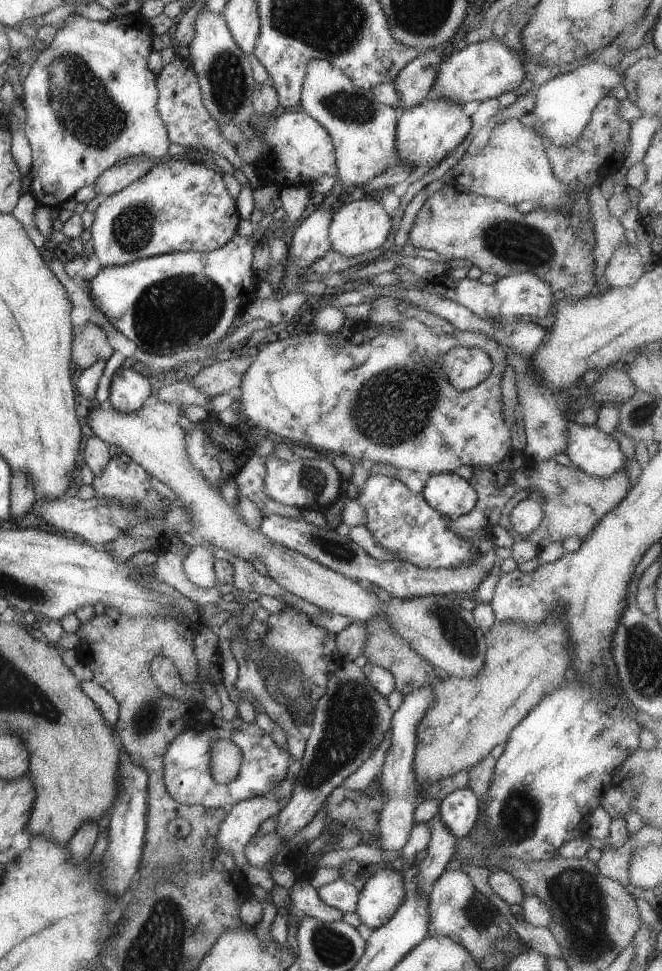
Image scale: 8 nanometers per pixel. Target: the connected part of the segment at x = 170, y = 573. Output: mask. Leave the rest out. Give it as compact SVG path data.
M180 542L180 552L178 554L167 551L158 553L153 564L153 575L149 577L152 580L166 582L166 584L187 596L198 608L203 608L208 602L220 604L222 595L219 591L219 582L216 582L212 588L200 588L200 586L196 586L188 580L183 569L183 560L189 553L183 551L184 546L190 547Z

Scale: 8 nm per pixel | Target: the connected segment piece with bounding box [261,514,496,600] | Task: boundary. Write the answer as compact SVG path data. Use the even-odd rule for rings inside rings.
M271 514L261 520L266 524L266 536L283 547L298 551L304 556L323 564L326 568L344 575L349 579L375 584L384 588L392 597L403 600L425 597L426 595L444 595L463 593L472 594L478 585L489 575L494 566L496 546L485 534L481 541L482 550L479 557L469 565L450 568L422 568L408 561L377 561L372 558L359 544L349 536L340 535L336 530L328 527L318 527L307 522L304 517L292 518L281 514Z

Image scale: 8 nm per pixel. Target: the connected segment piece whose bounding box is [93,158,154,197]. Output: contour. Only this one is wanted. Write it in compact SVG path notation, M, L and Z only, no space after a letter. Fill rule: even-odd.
M149 159L141 162L130 162L130 164L116 163L114 166L104 169L93 184L97 194L110 196L144 176L154 166Z

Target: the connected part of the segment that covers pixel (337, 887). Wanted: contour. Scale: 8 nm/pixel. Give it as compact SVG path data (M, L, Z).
M342 878L318 887L317 893L325 905L343 914L357 909L359 890Z

